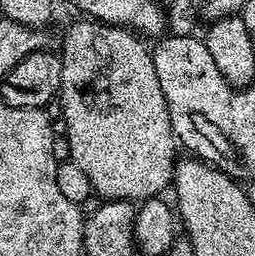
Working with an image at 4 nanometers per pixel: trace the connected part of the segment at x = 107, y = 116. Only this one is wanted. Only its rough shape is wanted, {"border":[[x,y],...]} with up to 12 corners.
{"border":[[92,18],[62,40],[72,164],[141,202],[178,154],[151,49]]}

